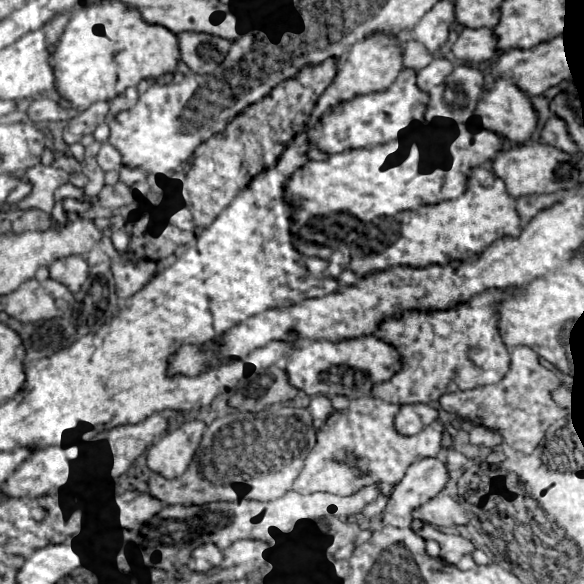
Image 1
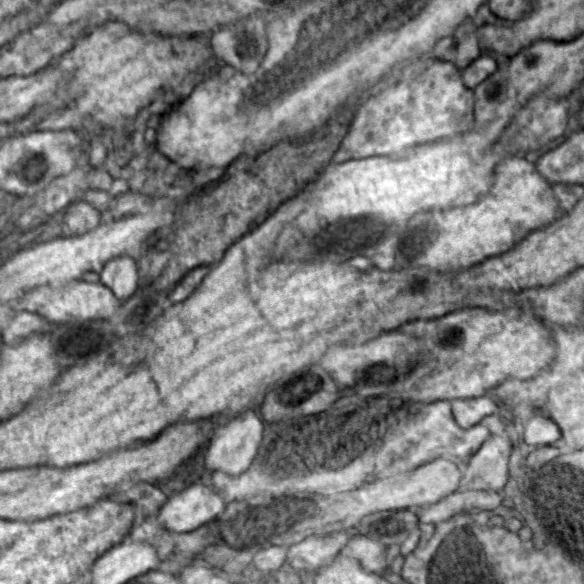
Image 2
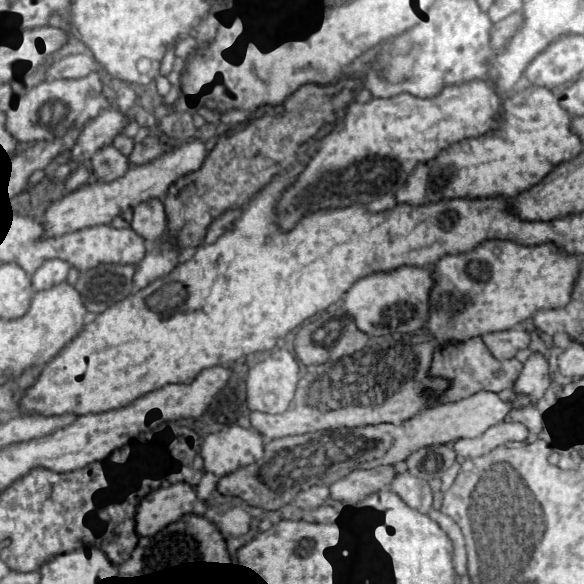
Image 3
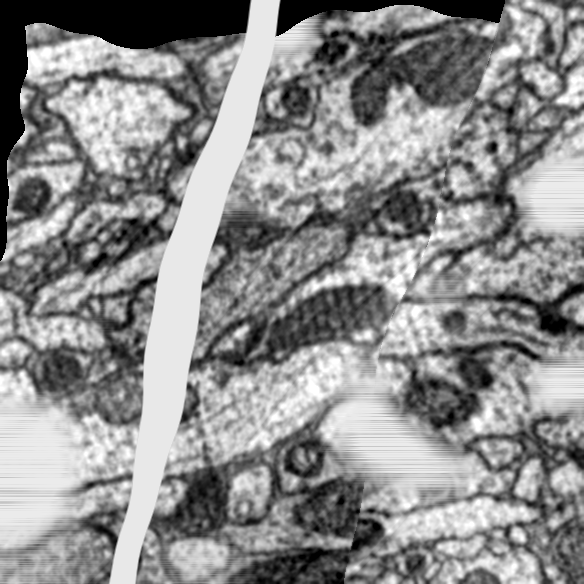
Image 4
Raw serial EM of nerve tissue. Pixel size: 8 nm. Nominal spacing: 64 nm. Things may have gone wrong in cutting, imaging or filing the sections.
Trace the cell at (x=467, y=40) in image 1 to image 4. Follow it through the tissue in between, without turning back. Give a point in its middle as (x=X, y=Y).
(x=547, y=83)

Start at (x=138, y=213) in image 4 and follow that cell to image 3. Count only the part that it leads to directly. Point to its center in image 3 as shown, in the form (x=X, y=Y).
(x=100, y=133)

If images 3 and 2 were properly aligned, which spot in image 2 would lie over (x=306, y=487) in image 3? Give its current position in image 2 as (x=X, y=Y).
(x=267, y=546)

